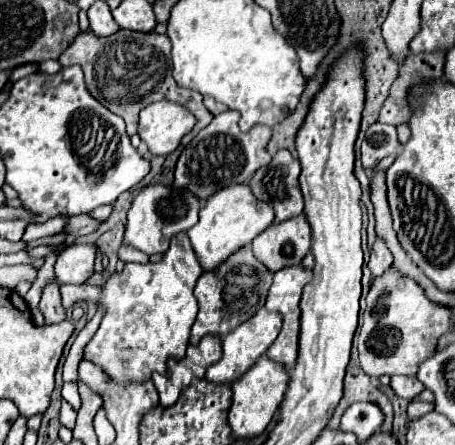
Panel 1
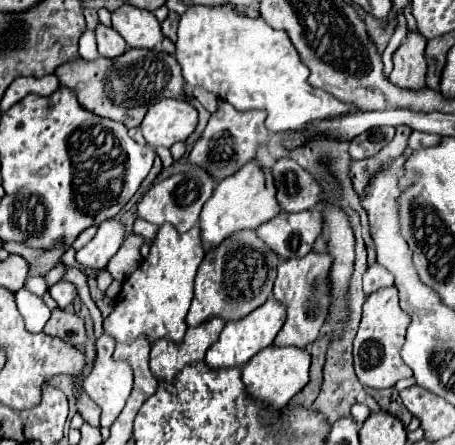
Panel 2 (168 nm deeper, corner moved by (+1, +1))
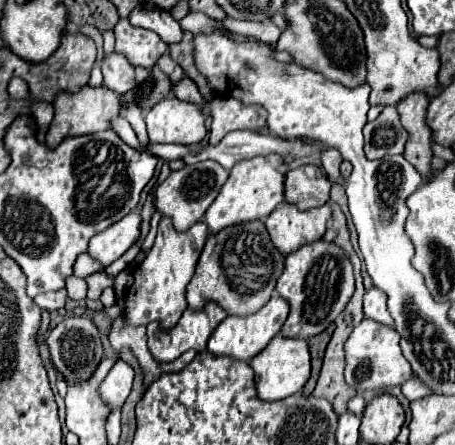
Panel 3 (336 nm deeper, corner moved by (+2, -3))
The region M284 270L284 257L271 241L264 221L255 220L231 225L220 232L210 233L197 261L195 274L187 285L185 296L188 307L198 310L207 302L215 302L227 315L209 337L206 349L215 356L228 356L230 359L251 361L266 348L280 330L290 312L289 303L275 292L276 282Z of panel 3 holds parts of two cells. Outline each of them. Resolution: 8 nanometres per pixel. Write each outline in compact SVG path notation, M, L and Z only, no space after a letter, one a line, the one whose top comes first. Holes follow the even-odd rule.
M264 221L239 223L223 228L220 232L210 233L197 261L196 272L185 291L188 307L198 310L207 302L215 302L227 312L227 315L248 316L257 312L271 298L283 270L283 254L275 248Z
M274 292L271 298L253 314L248 316L228 315L209 337L206 349L215 356L228 356L230 359L251 361L266 348L273 337L280 334L280 330L290 312L289 303Z

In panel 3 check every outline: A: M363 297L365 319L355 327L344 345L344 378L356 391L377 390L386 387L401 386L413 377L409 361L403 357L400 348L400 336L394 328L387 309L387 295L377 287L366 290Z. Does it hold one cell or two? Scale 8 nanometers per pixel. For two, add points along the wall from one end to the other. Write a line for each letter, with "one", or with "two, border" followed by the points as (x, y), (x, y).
A: two, border (365, 319), (375, 319), (380, 323), (392, 326)

